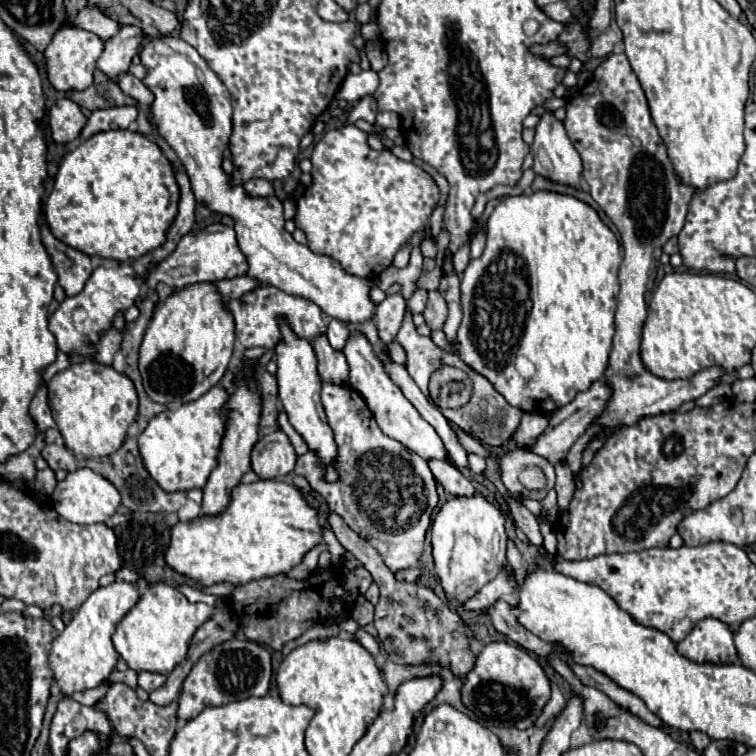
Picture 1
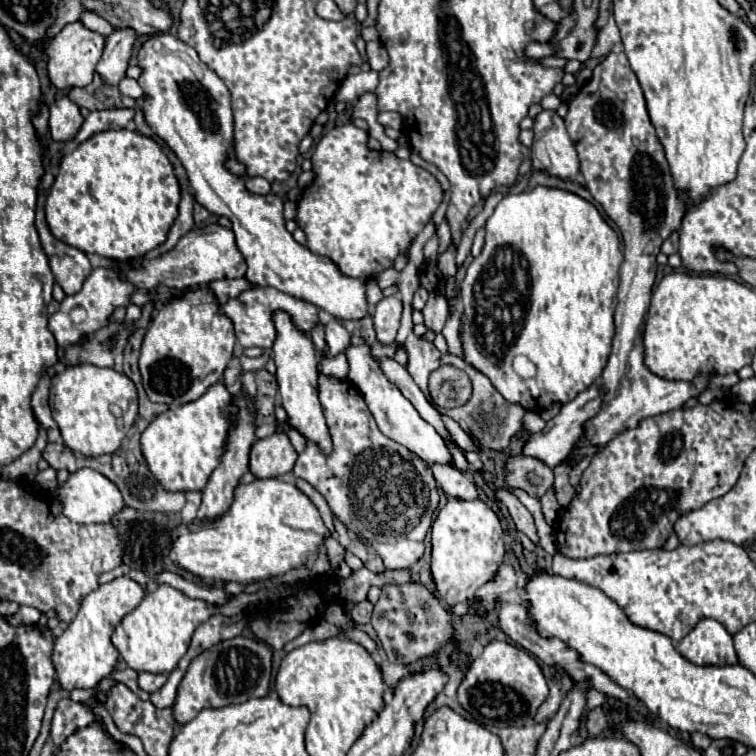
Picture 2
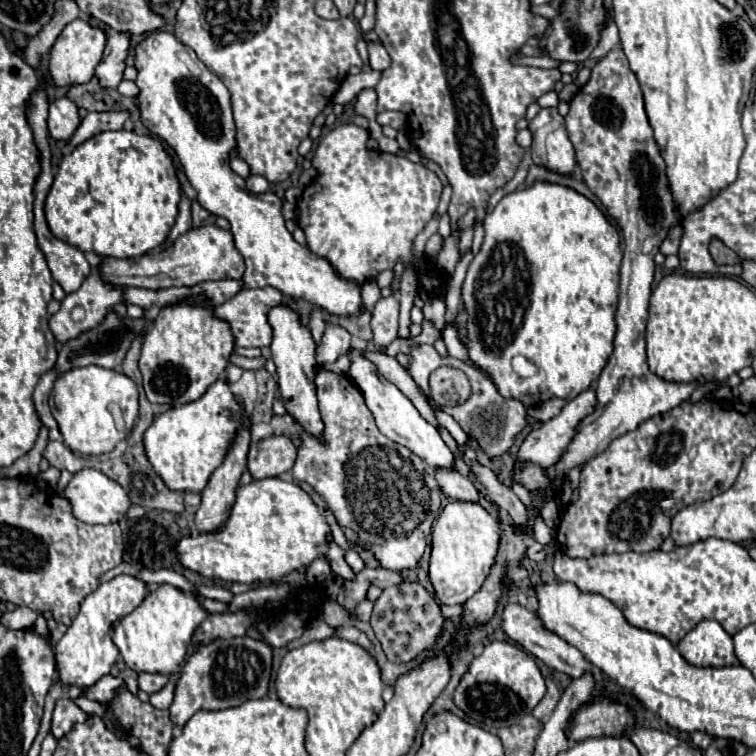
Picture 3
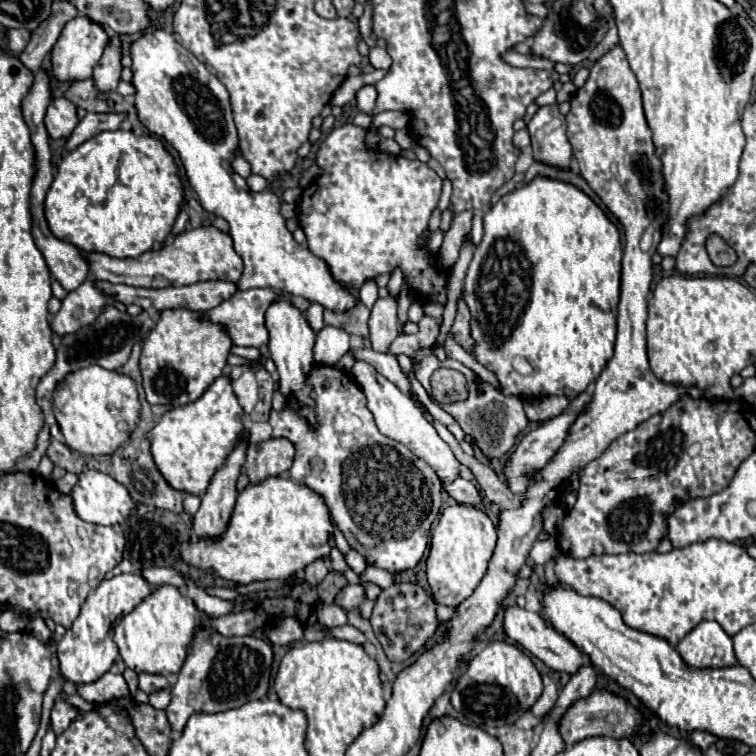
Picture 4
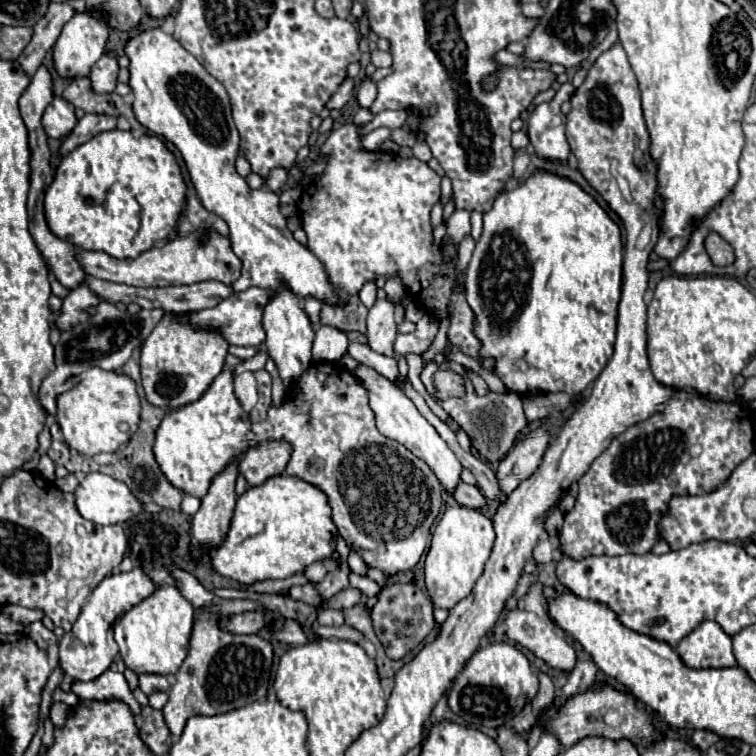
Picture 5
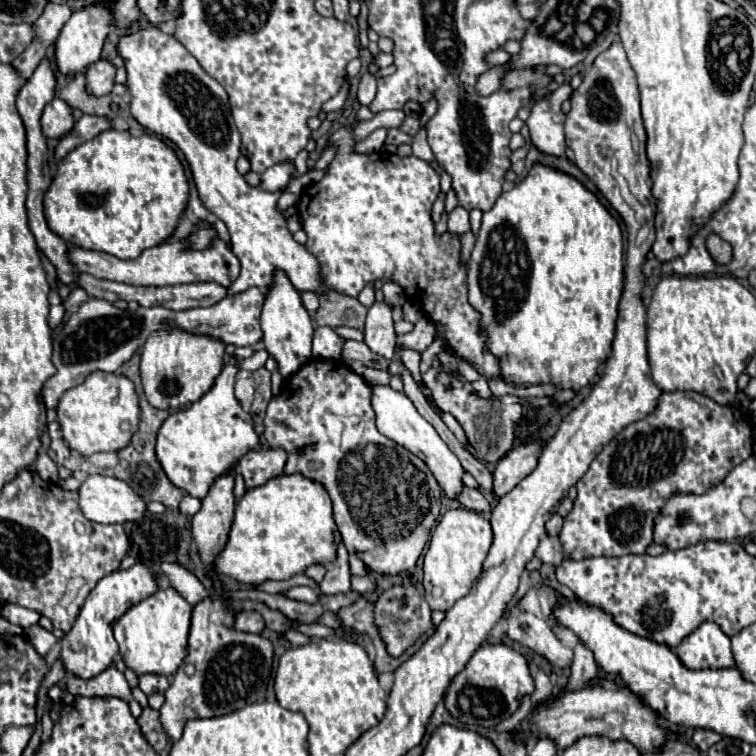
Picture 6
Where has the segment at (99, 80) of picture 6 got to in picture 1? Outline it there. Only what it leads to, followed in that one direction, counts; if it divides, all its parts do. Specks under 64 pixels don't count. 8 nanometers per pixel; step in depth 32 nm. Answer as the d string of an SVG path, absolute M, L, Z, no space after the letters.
M122 26L116 36L112 36L104 44L104 52L98 60L98 70L112 78L112 82L118 82L120 74L124 74L130 68L132 56L138 52L142 40L142 30L136 26Z

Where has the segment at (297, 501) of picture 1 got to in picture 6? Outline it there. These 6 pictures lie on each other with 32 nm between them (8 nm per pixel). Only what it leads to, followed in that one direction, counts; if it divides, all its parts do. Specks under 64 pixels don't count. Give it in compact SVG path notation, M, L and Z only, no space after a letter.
M282 474L264 486L248 490L236 504L230 538L218 554L216 566L220 574L244 584L288 580L312 564L334 562L336 540L338 530L332 516L332 500L324 486L302 474Z

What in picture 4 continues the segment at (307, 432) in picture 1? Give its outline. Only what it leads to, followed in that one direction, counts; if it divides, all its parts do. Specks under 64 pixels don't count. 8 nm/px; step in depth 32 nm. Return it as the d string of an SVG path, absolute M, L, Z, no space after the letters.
M280 294L280 298L272 306L268 306L264 320L268 326L268 352L278 368L278 374L280 374L280 390L284 396L294 394L296 400L302 404L302 416L310 424L314 424L314 402L308 396L310 388L306 386L306 374L314 366L312 348L314 348L316 336L306 320L306 316L294 306L294 302L290 300L288 294Z

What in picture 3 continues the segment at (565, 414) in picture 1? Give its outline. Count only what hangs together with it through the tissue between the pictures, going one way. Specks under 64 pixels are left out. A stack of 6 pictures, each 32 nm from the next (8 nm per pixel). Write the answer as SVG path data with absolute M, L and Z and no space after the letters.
M586 390L586 392L582 392L580 396L576 396L574 400L570 400L556 418L548 420L548 424L544 422L540 428L532 430L532 432L524 438L524 442L522 442L522 446L520 446L520 450L518 450L518 454L516 454L514 466L518 468L520 464L528 464L528 462L530 462L530 464L536 464L536 466L540 466L540 468L552 466L552 464L562 456L562 452L566 450L568 442L572 440L578 422L580 422L586 414L590 414L590 412L594 410L594 406L596 406L596 394L594 394L594 390Z

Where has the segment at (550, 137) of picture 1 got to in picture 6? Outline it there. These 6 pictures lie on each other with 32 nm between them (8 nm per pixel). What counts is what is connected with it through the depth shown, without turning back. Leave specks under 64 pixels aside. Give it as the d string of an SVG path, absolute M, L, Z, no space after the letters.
M562 84L558 90L536 100L530 118L526 120L526 126L530 128L532 144L546 154L554 154L554 156L566 154L566 142L564 142L566 116L560 110L560 104L568 100L570 94L572 94L570 84Z

